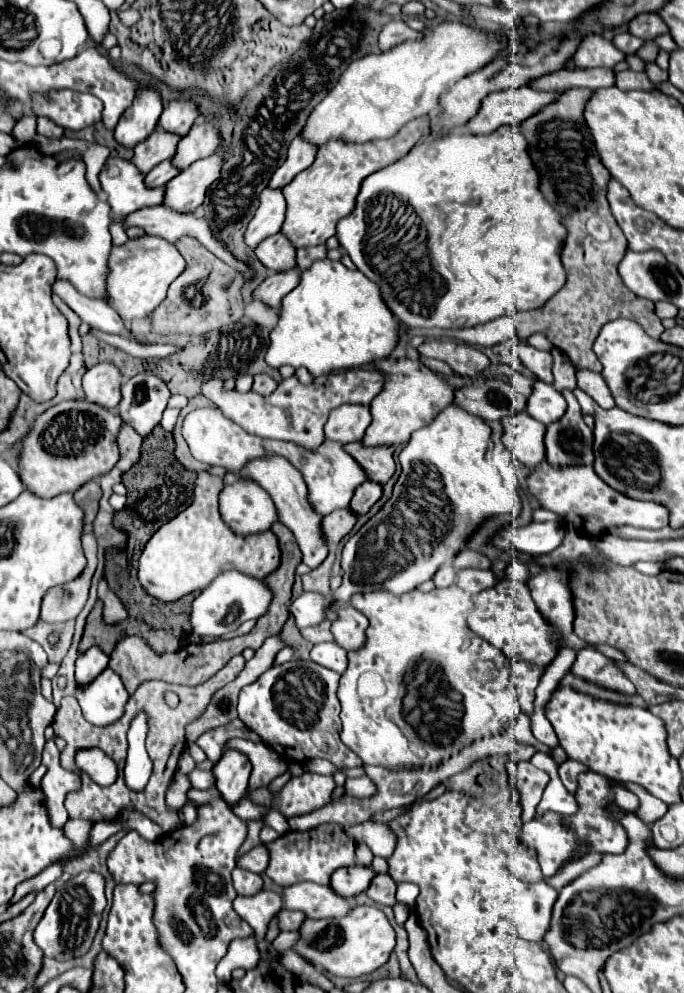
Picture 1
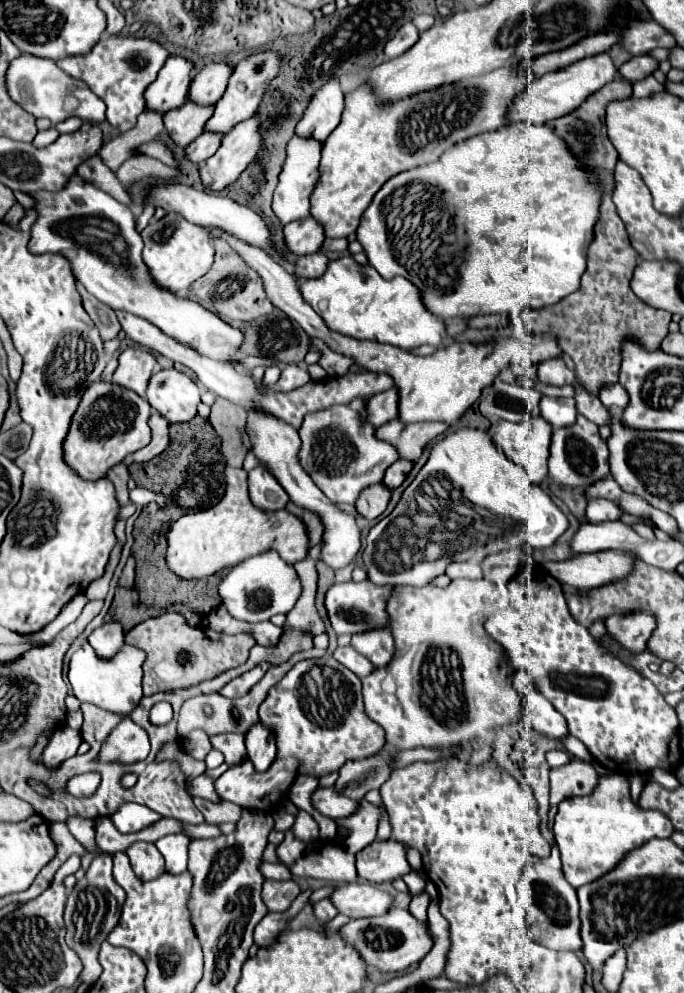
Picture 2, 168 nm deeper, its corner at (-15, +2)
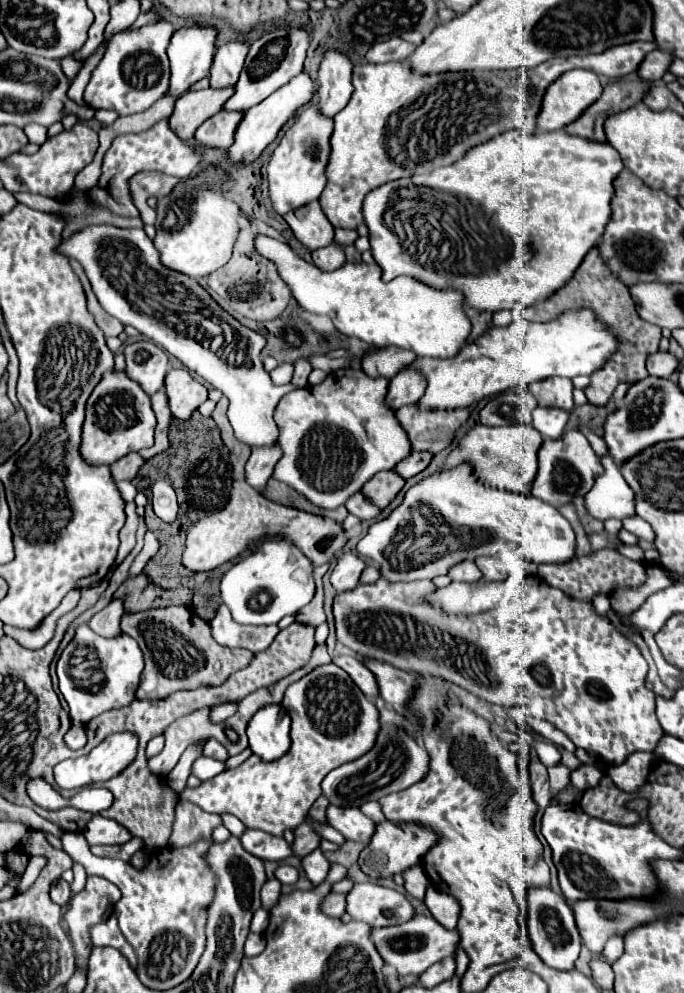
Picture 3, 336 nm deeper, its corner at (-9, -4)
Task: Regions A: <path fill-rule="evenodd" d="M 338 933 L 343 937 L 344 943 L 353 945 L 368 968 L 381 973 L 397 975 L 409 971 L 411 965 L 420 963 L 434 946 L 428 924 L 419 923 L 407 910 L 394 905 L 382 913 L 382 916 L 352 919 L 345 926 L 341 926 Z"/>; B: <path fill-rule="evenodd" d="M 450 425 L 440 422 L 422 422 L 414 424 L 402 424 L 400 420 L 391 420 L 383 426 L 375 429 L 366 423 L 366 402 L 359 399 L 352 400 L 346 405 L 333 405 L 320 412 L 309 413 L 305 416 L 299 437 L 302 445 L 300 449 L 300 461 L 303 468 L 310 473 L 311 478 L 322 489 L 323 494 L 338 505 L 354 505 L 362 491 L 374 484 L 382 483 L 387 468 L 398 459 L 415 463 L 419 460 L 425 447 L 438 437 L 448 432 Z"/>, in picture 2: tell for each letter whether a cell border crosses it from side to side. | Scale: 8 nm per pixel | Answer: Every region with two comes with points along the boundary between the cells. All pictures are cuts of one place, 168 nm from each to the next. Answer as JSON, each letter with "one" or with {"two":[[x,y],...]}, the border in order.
{"A":"one","B":{"two":[[375,429],[374,435],[380,440],[386,441],[396,451],[399,458]]}}

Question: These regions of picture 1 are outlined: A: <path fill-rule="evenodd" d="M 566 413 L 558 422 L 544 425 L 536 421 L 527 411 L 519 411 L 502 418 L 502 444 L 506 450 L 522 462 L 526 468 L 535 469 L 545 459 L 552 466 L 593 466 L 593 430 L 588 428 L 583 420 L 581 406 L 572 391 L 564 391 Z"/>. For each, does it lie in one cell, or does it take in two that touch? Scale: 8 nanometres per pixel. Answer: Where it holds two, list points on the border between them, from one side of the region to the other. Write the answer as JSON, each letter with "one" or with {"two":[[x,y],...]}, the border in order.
{"A":{"two":[[546,425],[543,435],[545,458]]}}

